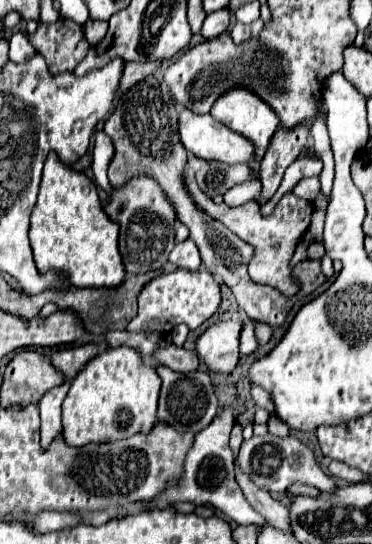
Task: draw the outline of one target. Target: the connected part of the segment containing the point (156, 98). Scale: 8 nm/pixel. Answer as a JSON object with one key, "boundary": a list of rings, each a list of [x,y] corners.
{"boundary":[[[149,76],[141,82],[137,82],[133,88],[129,88],[129,92],[123,92],[117,106],[115,106],[115,112],[105,120],[105,134],[113,140],[115,144],[115,158],[113,162],[109,164],[109,182],[115,186],[115,188],[123,188],[125,184],[129,184],[131,178],[143,174],[143,176],[149,176],[149,178],[155,178],[165,194],[165,198],[171,202],[171,206],[175,208],[175,214],[177,214],[177,220],[181,224],[185,224],[189,228],[189,238],[197,244],[199,252],[201,252],[201,258],[203,258],[203,264],[205,268],[217,278],[221,280],[237,298],[237,304],[239,308],[245,310],[245,314],[253,320],[253,322],[267,322],[271,326],[281,326],[287,318],[287,298],[281,296],[281,292],[277,292],[277,288],[269,288],[267,285],[255,284],[249,274],[247,274],[247,264],[251,260],[251,246],[245,244],[237,234],[229,232],[219,220],[213,220],[207,212],[203,212],[195,200],[191,198],[187,186],[185,186],[185,166],[187,166],[187,152],[185,152],[185,146],[181,144],[181,138],[177,136],[177,110],[175,110],[175,102],[171,100],[169,92],[165,90],[163,92],[163,86],[161,82],[155,78],[155,76]]]}

